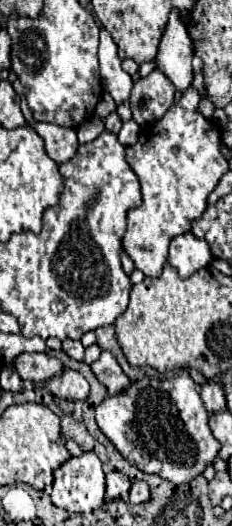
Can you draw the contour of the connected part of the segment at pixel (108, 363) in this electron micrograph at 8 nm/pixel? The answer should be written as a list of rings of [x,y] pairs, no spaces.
[[[102,351],[100,359],[94,361],[90,367],[92,367],[96,379],[108,389],[110,395],[114,395],[114,393],[122,391],[126,385],[130,385],[130,379],[120,369],[120,365],[116,363],[116,359],[110,351]]]

